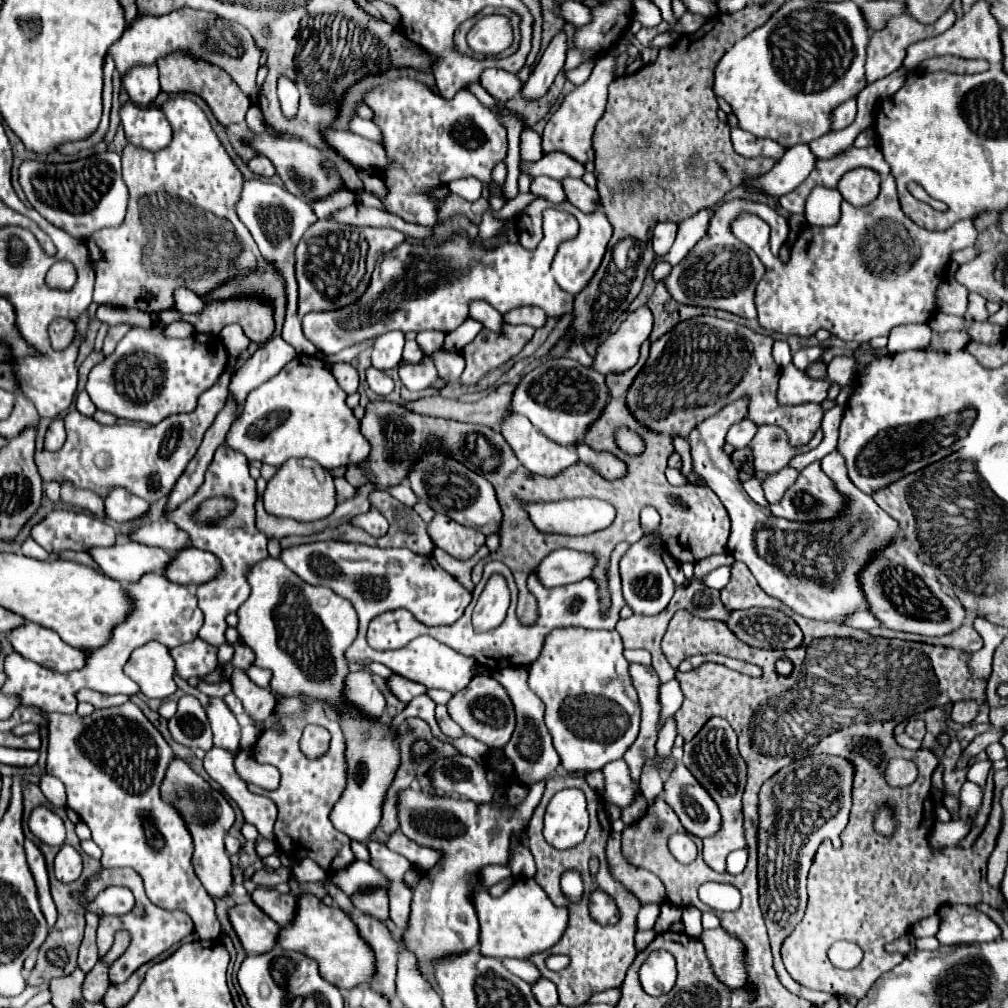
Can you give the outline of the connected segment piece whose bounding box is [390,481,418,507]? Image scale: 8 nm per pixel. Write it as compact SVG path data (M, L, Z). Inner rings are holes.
M408 481L406 483L400 483L398 487L390 487L390 495L396 497L400 503L408 505L408 507L414 507L418 503L418 497L414 495L414 491L408 487Z

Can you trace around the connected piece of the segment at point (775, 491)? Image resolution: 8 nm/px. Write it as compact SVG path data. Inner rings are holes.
M784 467L782 471L778 471L778 473L770 475L770 477L766 477L766 479L762 481L762 489L764 489L764 493L766 493L768 503L772 505L772 503L780 501L780 497L782 497L784 491L796 481L796 477L798 477L798 471L792 469L792 467Z

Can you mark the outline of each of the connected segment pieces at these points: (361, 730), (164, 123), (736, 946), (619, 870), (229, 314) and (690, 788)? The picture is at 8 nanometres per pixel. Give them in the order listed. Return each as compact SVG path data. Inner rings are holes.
M348 717L340 721L340 727L346 737L348 783L346 783L344 795L332 807L330 821L338 831L348 835L350 839L366 843L382 819L382 805L384 805L386 793L400 767L398 733L390 721L382 723L380 719L376 723L368 723L368 719Z
M132 101L120 107L126 139L148 151L160 151L172 141L172 127L158 107L136 107Z
M718 927L718 929L710 929L710 931L702 931L700 941L706 947L706 955L712 963L716 977L724 985L728 985L728 987L746 987L748 985L744 943L740 943L736 935Z
M612 833L606 845L610 875L620 881L632 895L644 903L664 903L666 889L664 883L646 869L636 869L620 853L620 833Z
M232 297L232 299L224 299L224 301L206 301L206 305L204 305L204 309L200 313L190 313L190 315L182 313L180 317L184 321L192 323L196 327L196 331L210 333L210 335L218 335L230 323L238 323L254 343L266 343L274 333L274 309L272 309L272 303L268 299L260 301L258 297Z
M682 763L676 765L664 785L664 801L676 811L688 833L706 839L720 831L720 809L716 801L710 799L708 791Z

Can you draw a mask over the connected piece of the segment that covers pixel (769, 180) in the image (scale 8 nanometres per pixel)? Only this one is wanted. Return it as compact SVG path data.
M794 145L786 149L784 157L760 179L748 179L746 187L754 187L766 191L768 195L782 197L794 191L812 171L816 163L816 155L810 151L808 145Z

